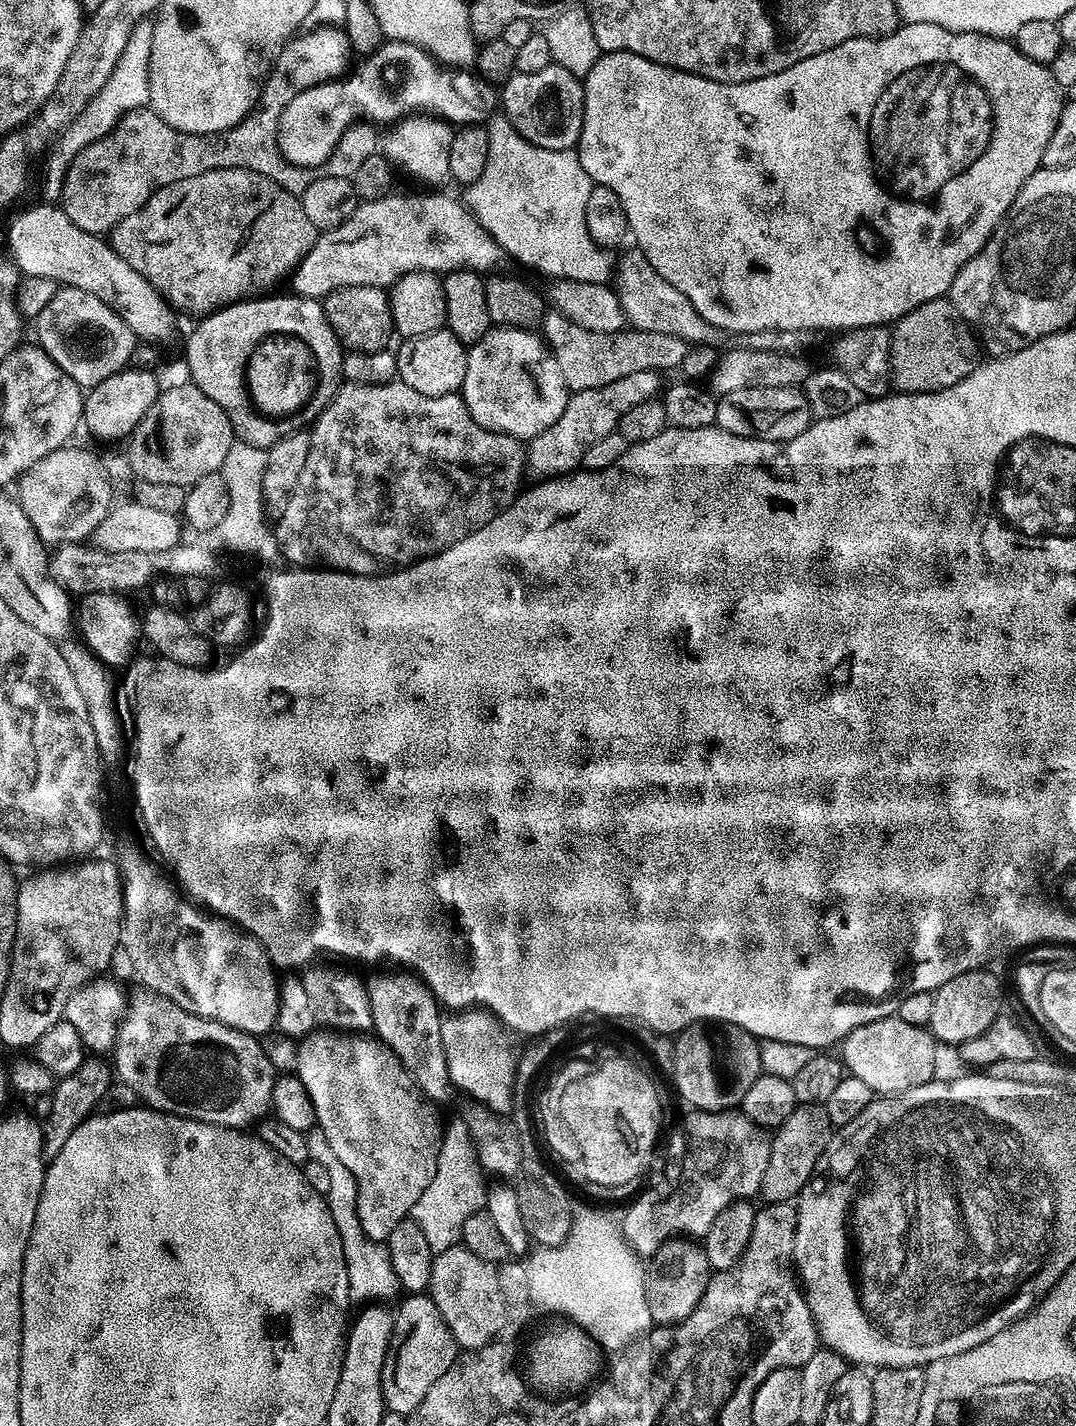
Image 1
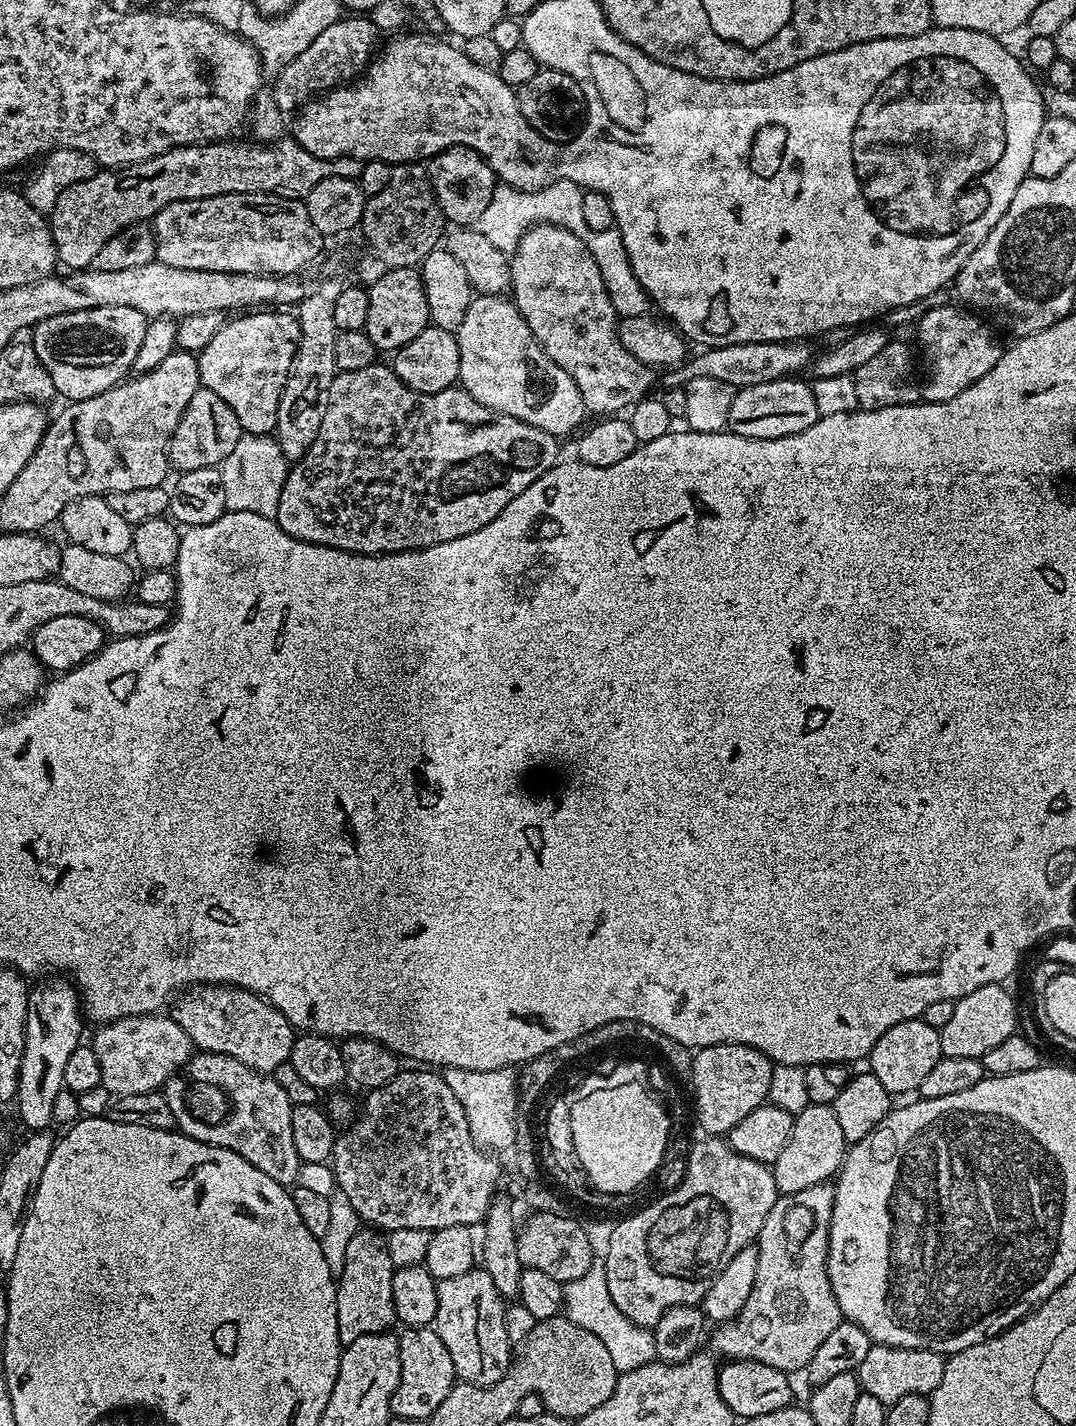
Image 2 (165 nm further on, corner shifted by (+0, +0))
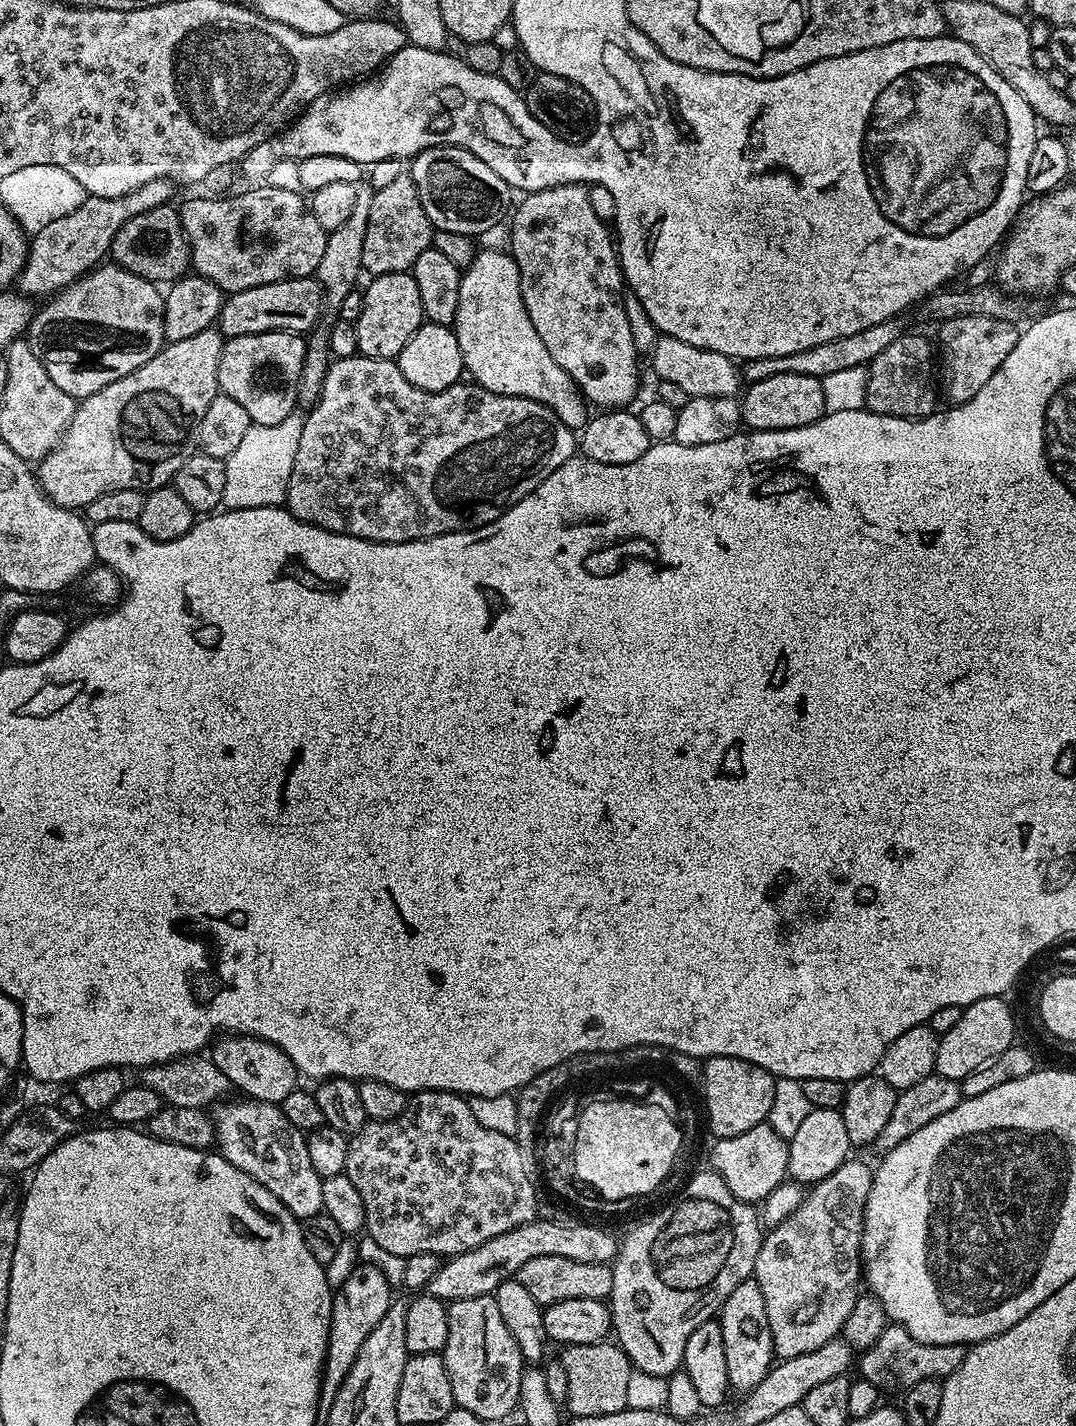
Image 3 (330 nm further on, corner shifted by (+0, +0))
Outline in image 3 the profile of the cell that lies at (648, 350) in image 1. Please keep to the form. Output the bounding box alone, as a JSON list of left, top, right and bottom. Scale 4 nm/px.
[510,184,642,410]

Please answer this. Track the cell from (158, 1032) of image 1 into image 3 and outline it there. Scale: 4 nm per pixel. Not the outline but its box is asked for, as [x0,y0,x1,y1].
[211,1098,322,1222]

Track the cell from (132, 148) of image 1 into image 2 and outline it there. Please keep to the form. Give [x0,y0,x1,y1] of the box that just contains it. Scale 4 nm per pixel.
[50,138,361,270]

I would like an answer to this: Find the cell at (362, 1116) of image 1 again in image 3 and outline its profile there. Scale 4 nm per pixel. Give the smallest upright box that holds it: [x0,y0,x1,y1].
[320,1263,394,1398]

